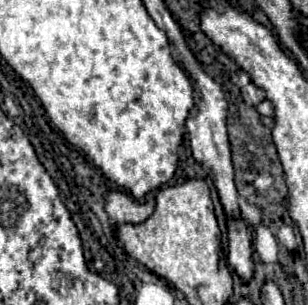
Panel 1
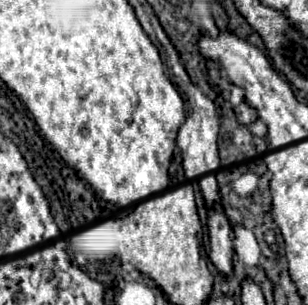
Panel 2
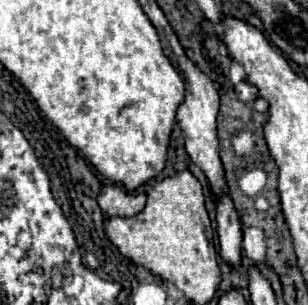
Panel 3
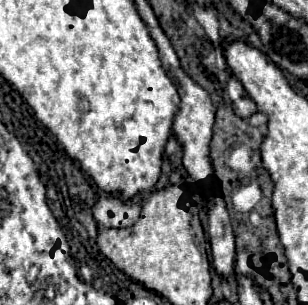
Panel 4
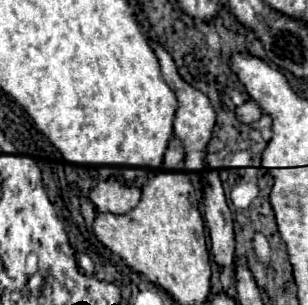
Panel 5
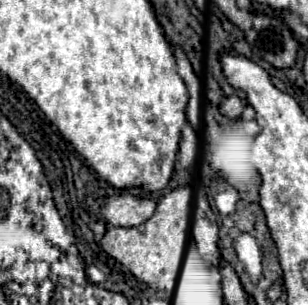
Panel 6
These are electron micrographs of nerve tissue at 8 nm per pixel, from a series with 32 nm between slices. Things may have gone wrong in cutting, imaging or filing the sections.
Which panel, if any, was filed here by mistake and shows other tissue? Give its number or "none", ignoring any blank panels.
none

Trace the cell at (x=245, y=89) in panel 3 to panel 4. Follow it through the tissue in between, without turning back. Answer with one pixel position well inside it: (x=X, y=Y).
(x=246, y=107)

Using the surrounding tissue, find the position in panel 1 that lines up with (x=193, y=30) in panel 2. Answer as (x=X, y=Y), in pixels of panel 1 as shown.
(x=199, y=13)

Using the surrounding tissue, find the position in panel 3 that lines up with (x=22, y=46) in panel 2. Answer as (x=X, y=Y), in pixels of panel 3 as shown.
(x=21, y=29)

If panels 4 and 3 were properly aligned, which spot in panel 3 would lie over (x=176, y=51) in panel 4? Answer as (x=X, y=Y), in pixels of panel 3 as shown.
(x=178, y=38)

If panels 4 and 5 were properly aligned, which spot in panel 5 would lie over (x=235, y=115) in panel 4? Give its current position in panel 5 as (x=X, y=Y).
(x=237, y=120)

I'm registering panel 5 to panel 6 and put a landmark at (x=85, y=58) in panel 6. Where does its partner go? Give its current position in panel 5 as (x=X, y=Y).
(x=72, y=67)

